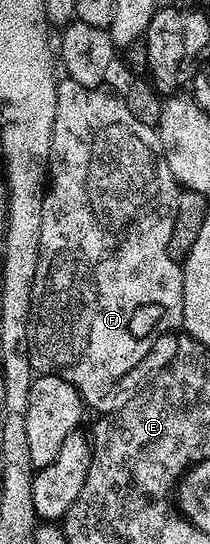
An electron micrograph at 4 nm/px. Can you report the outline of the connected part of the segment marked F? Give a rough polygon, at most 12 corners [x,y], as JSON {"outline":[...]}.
{"outline":[[58,83],[31,372],[98,407],[182,327],[157,130]]}

